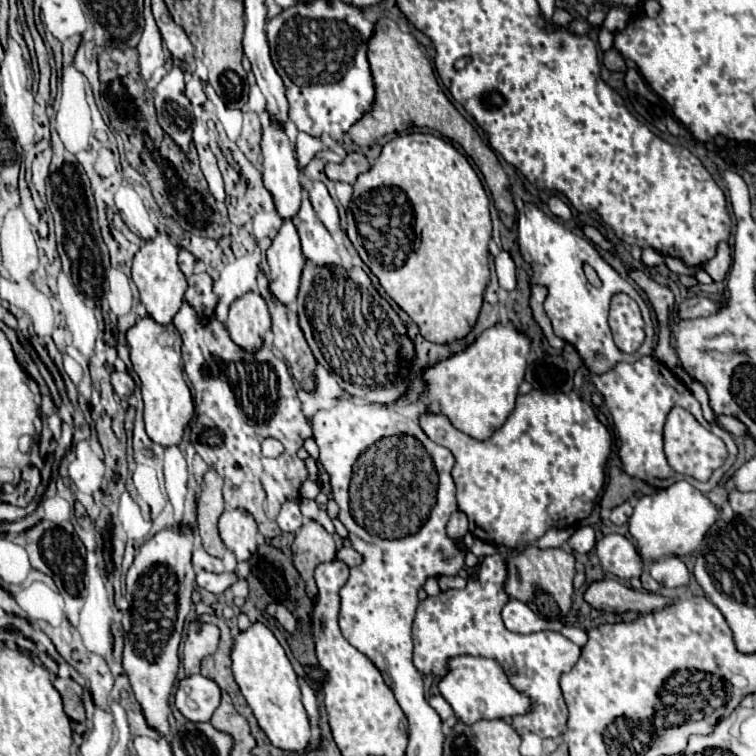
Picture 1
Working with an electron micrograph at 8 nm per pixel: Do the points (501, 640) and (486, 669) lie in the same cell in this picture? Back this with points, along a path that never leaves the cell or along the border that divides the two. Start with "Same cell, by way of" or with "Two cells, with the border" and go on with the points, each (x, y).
Two cells, with the border (447, 675), (449, 673), (450, 661), (457, 656), (467, 655), (493, 659), (495, 662), (498, 662), (498, 665), (505, 672), (509, 684), (519, 692)

